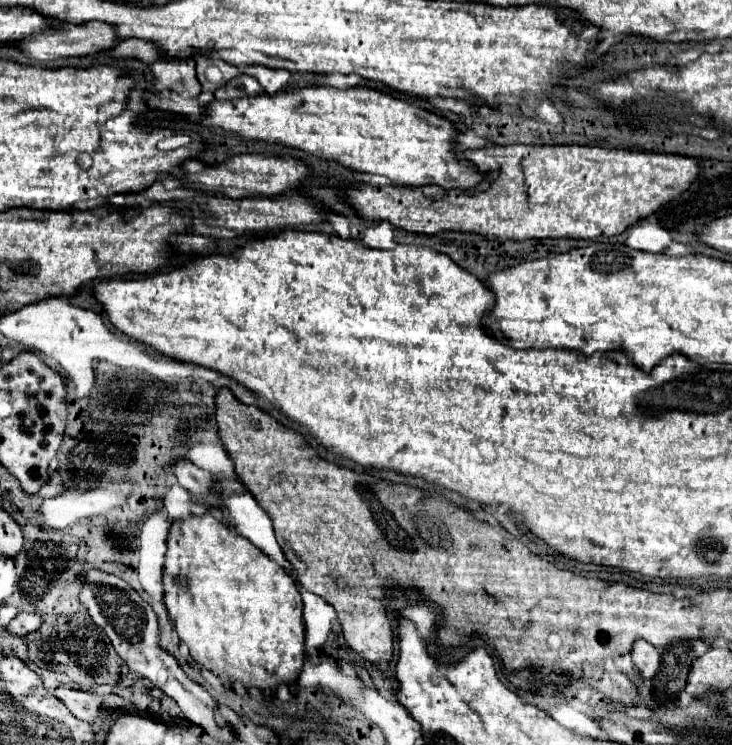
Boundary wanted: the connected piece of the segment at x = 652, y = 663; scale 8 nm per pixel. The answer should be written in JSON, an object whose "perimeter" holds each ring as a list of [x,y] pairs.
{"perimeter":[[[636,640],[632,648],[632,662],[644,680],[652,680],[660,668],[660,650],[646,640]]]}

